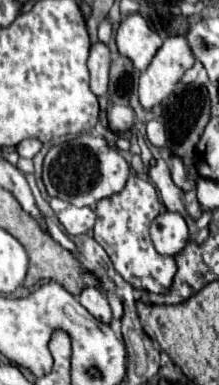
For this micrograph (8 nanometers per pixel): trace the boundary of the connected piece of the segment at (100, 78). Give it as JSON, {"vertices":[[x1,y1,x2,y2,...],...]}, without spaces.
{"vertices":[[97,41,91,47,91,55,89,55,89,73,91,73,91,91,101,97,107,93,109,84,109,63,111,63,111,53,109,47,101,41]]}

